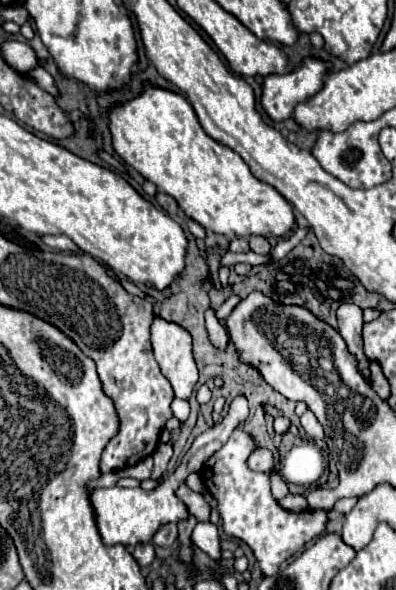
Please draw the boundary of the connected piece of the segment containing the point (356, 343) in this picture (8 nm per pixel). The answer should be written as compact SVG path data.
M344 302L344 304L340 304L336 316L338 316L338 332L340 332L340 336L346 340L348 350L358 358L360 372L368 378L368 360L366 360L366 356L362 352L362 322L364 320L362 320L360 306Z

